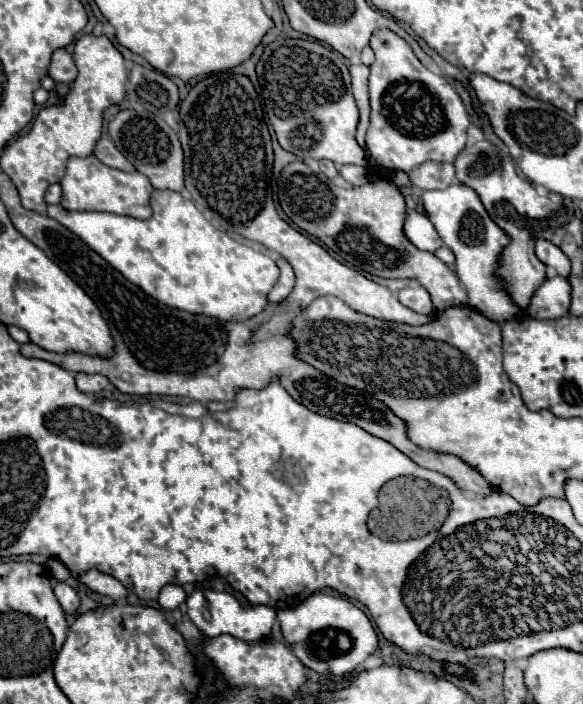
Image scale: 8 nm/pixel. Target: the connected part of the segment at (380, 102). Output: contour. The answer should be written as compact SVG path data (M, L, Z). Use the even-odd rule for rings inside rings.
M379 30L371 36L375 62L369 76L371 124L365 136L367 152L381 170L411 172L427 160L453 162L467 142L469 114L447 82L447 78L427 70L411 46L391 30Z

